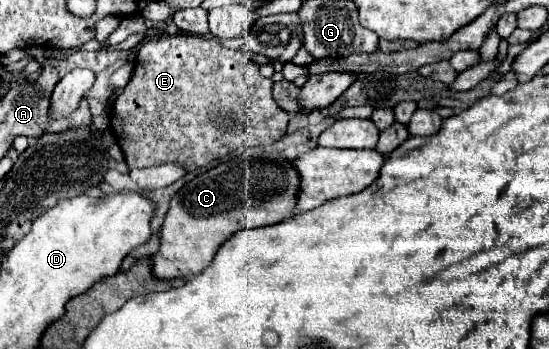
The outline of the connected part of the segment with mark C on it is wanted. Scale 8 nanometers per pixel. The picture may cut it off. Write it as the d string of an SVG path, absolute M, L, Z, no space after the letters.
M282 151L260 153L256 157L246 157L242 161L226 161L194 177L170 201L170 209L166 213L166 219L160 231L160 249L154 255L154 267L152 267L154 275L158 279L176 279L176 277L190 279L192 275L198 275L212 263L220 245L236 231L250 229L250 227L276 225L284 219L290 219L294 215L298 193L300 193L300 175L294 169L292 161L288 161L282 155Z

